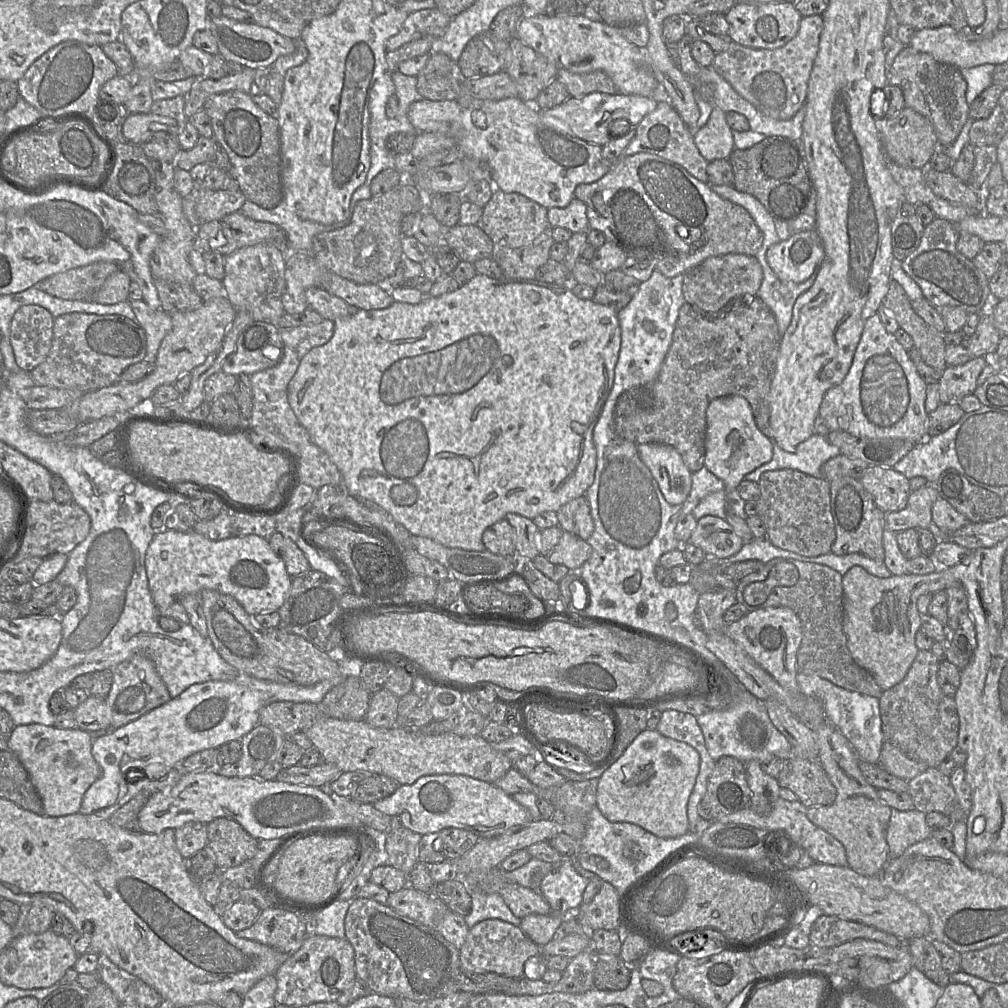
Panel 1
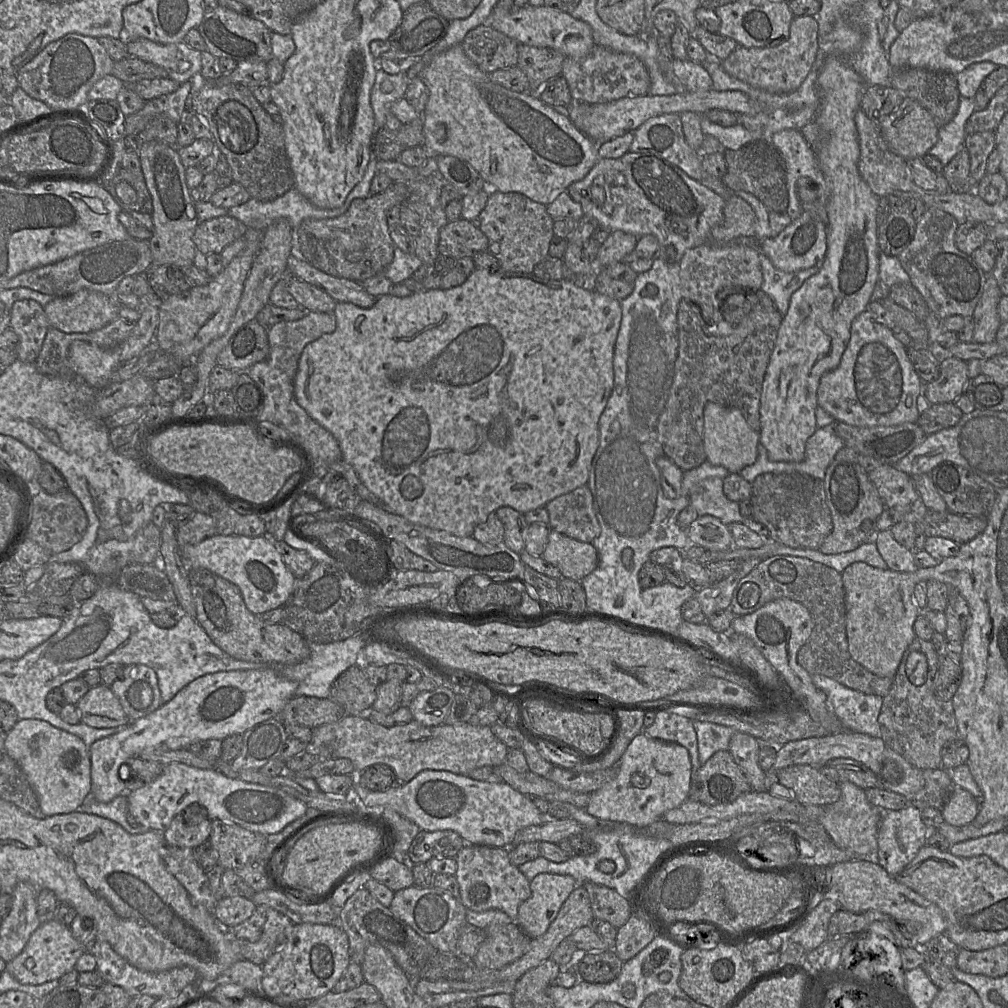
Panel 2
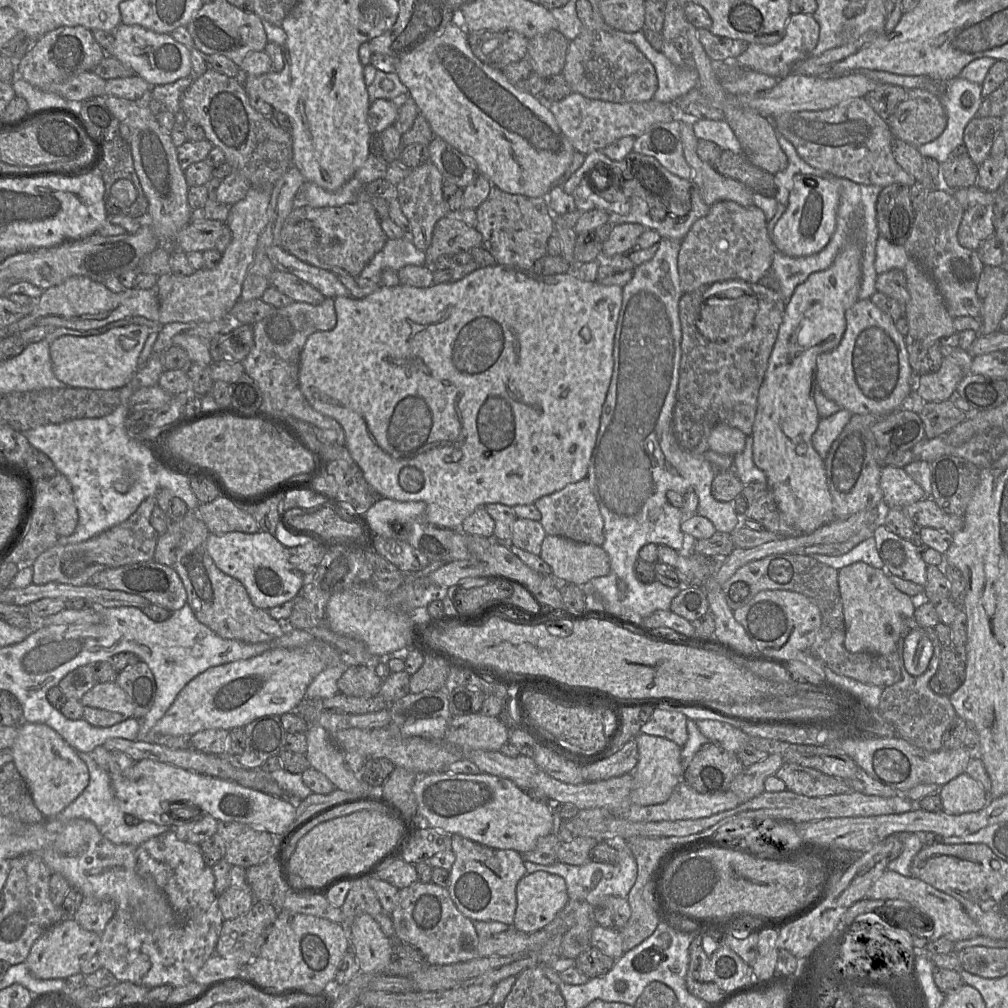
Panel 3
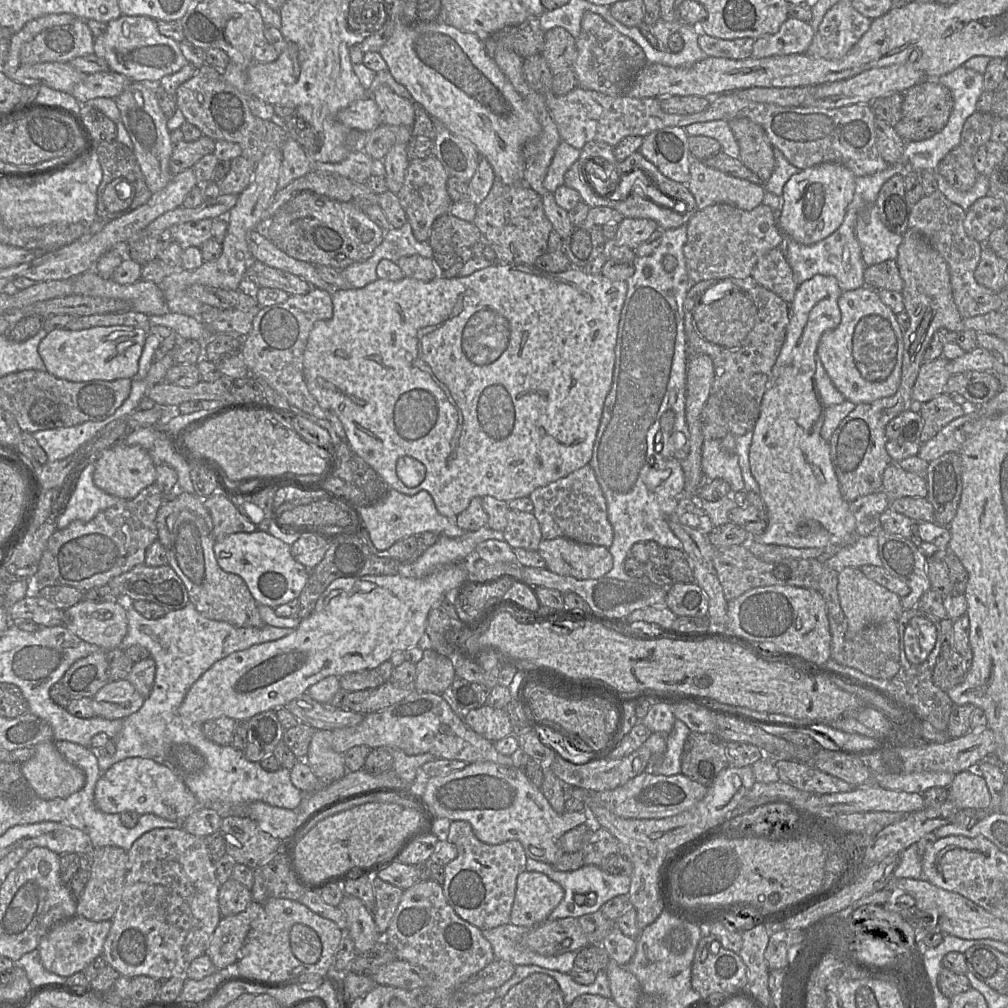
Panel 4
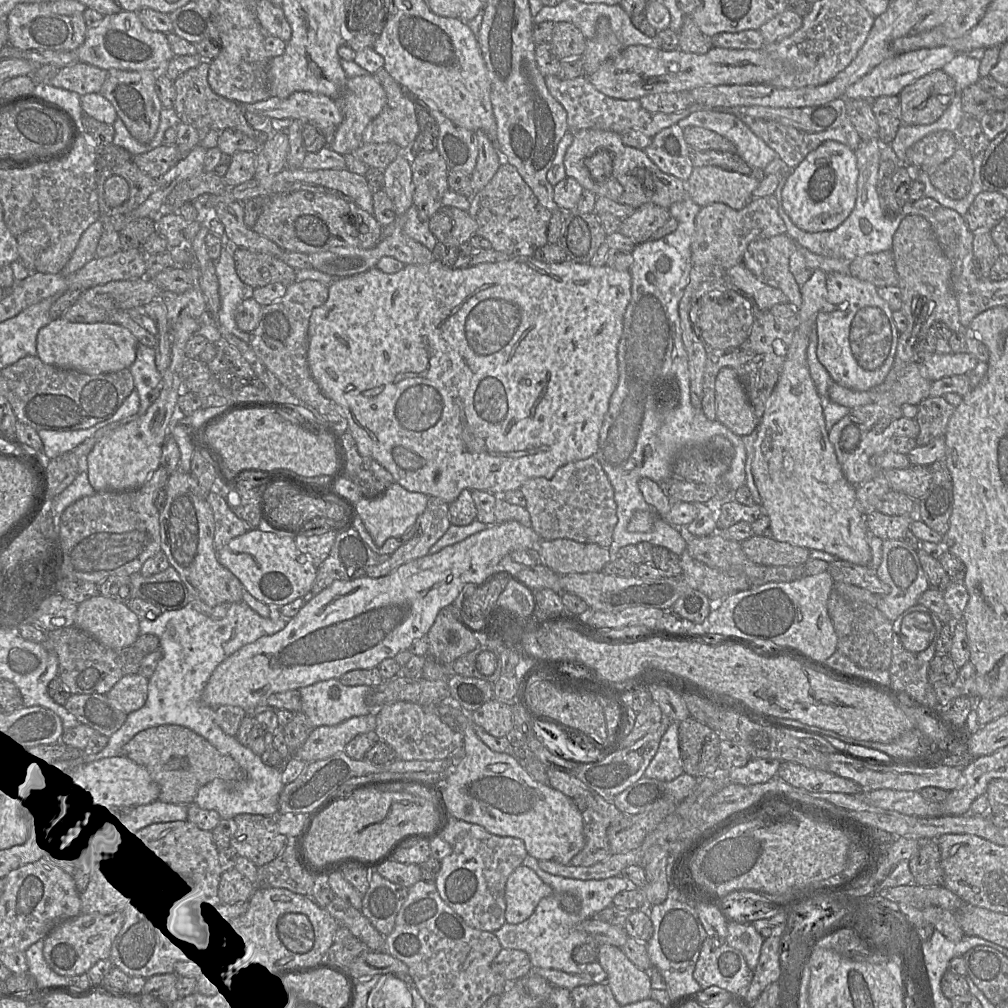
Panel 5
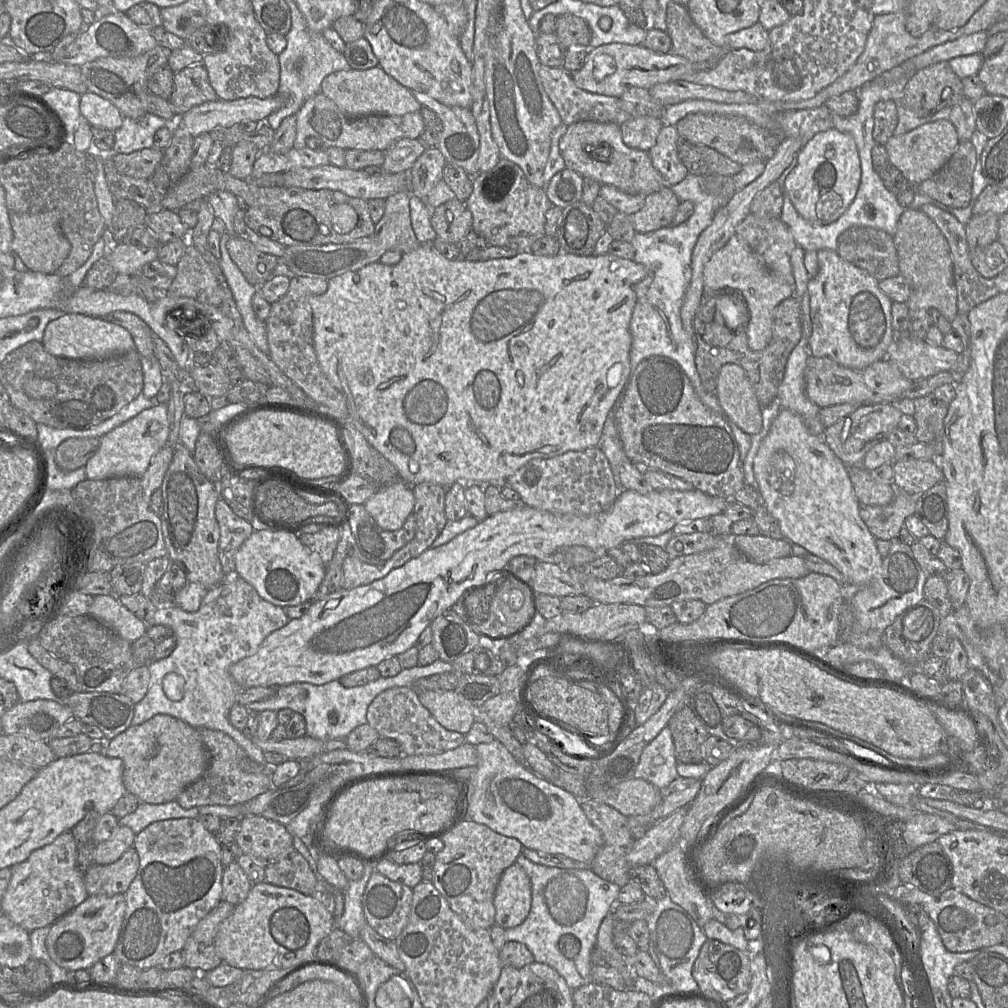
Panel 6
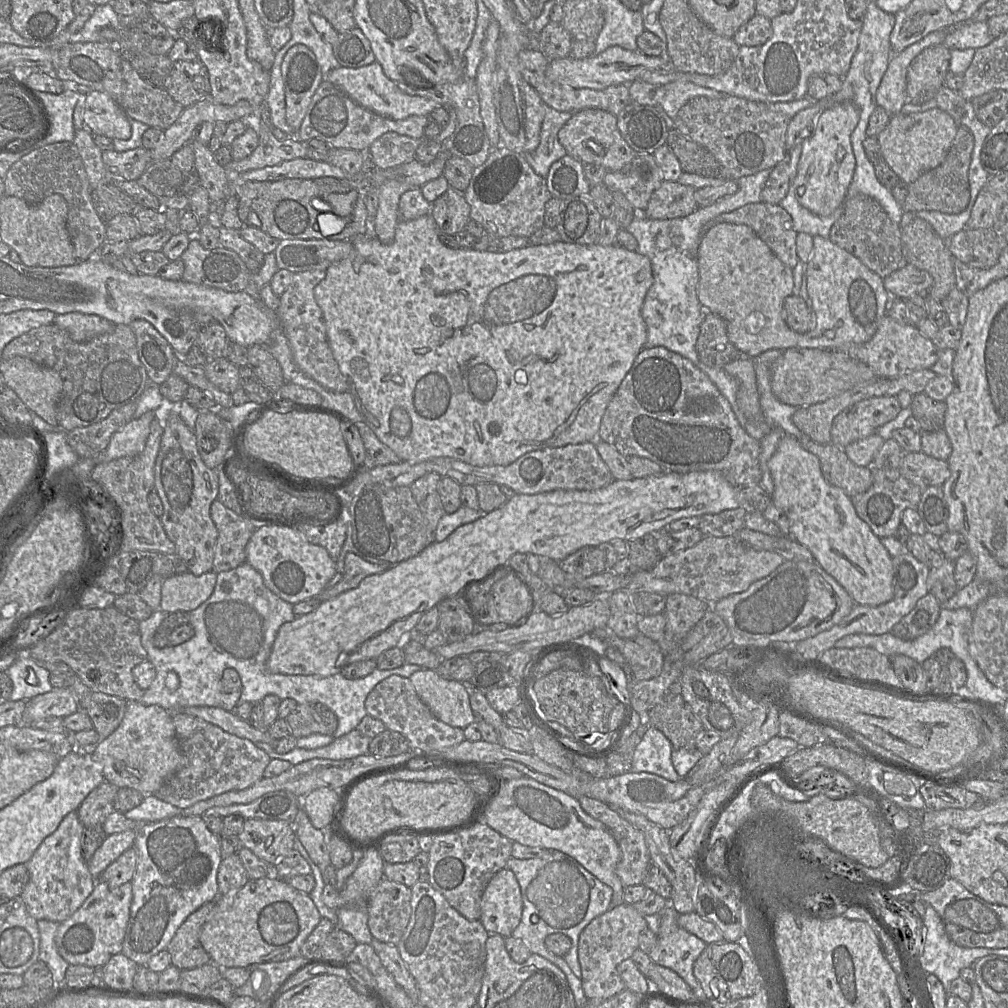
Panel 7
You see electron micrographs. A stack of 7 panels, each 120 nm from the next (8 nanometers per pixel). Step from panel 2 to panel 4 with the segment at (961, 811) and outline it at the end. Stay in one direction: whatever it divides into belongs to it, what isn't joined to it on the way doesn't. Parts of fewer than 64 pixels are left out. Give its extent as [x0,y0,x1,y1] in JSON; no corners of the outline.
[947,768,991,811]

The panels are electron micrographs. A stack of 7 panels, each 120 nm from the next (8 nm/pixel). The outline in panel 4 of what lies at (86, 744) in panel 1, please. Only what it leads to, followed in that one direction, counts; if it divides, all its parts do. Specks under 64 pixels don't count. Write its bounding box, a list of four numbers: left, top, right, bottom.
[21,741,85,800]

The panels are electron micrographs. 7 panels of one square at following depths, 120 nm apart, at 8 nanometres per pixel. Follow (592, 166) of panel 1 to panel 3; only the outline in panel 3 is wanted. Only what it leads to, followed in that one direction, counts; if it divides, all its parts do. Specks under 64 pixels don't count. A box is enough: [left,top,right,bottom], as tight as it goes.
[395,19,575,198]

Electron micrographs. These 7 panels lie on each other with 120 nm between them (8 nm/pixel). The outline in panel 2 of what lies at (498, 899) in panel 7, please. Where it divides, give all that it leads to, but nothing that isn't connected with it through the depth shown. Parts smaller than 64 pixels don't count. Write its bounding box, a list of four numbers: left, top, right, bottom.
[516,873,577,938]

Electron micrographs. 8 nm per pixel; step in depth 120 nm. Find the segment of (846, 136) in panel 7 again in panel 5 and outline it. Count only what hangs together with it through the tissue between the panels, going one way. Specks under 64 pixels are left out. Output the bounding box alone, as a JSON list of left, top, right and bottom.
[782,141,859,232]

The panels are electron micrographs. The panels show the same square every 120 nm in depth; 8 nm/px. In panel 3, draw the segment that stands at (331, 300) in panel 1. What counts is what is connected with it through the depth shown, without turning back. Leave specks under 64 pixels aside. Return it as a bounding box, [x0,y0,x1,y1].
[269,269,326,305]

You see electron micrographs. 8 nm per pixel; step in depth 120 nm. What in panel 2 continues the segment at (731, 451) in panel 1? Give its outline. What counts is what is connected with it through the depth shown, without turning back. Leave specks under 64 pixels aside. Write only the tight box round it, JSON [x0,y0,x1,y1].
[703,402,759,473]

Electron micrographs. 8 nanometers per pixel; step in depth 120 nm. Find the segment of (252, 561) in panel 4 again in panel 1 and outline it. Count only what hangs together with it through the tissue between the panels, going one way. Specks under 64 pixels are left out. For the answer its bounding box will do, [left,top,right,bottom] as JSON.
[145,530,292,616]

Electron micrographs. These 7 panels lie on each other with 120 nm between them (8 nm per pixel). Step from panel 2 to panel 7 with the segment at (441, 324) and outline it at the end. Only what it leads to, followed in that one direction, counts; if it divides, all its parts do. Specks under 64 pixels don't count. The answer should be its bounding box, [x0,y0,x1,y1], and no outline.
[314,214,653,466]

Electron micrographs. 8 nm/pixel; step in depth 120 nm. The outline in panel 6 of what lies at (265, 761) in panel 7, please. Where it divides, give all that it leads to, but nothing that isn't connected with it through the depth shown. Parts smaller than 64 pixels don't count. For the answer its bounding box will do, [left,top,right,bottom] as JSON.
[176,729,269,809]

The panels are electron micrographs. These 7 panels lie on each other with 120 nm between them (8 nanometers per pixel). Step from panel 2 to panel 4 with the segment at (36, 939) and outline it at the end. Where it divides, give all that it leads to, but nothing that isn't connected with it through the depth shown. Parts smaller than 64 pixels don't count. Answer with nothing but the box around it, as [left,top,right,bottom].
[37,915,111,978]

